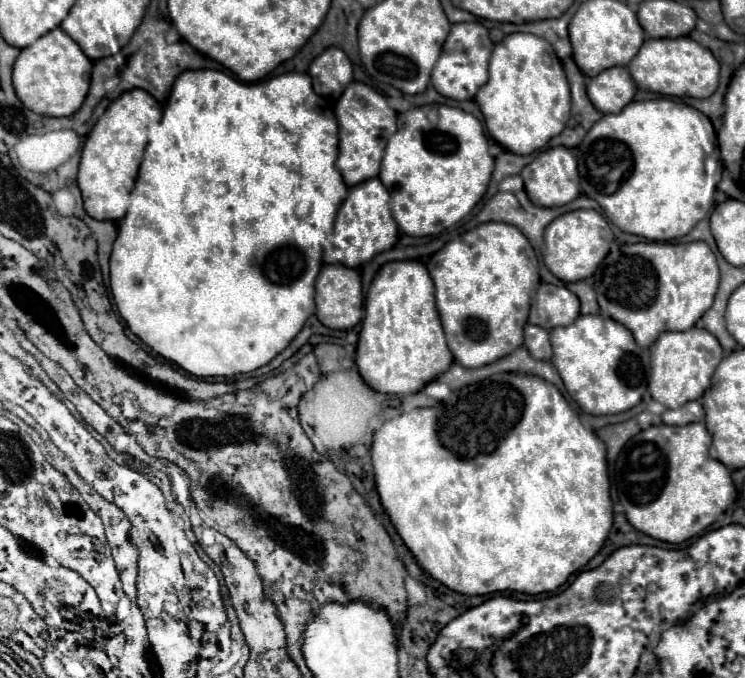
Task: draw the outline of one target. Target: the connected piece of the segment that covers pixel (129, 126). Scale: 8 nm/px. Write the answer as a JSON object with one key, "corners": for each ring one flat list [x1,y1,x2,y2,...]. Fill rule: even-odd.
{"corners":[[135,88,123,92,115,102,111,102,105,114,97,120,85,140,77,176,83,204,89,216,93,216,95,220,121,220,125,216,129,194,135,186,139,164,147,144,149,124,159,122,161,116,163,110,159,102,149,92]]}

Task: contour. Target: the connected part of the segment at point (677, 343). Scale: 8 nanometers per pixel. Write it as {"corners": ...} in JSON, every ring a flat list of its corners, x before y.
{"corners":[[689,328,685,332,663,332,651,346,651,376,649,394,665,408,679,408,685,402,699,400,711,384,711,376,723,358,719,340,703,328]]}

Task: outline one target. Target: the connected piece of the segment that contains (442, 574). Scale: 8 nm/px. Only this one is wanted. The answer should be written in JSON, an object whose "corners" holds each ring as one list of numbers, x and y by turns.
{"corners":[[497,374,493,378,457,390,449,402,439,402,431,408,415,408,393,420,387,420,373,434,371,462,375,470,375,486,381,506,391,518,391,524,395,526,397,534,403,538,405,546,415,556,417,564,425,572,429,572,435,580,443,582,447,588,461,594,483,596,505,590,521,594,553,592,559,586,563,586,571,574,583,568,601,550,613,526,613,502,609,496,605,444,593,430,581,424,577,412,569,406,569,402,561,396,561,392,553,384,543,382,535,376]]}

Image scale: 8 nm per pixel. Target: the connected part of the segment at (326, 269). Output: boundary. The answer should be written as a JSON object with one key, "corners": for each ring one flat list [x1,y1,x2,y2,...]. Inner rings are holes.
{"corners":[[325,264,317,276,317,318,323,326,333,330,347,330,361,322,363,318,363,286,361,276,353,268,345,268,343,264]]}

